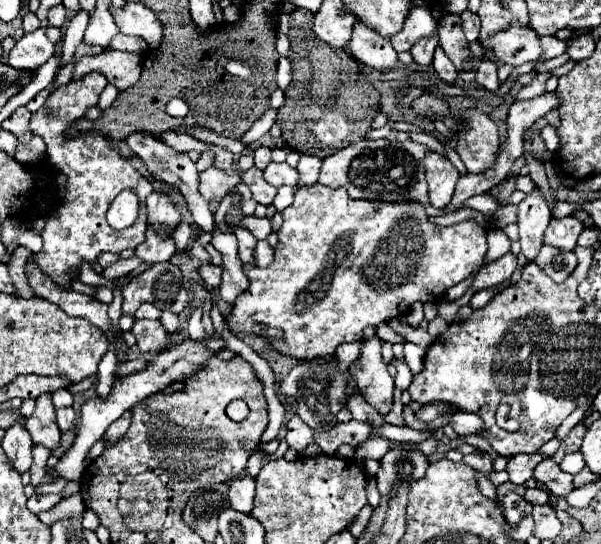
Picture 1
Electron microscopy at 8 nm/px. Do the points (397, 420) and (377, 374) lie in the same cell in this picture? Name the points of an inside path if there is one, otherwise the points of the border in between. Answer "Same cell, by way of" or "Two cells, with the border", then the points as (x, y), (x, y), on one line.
Two cells, with the border (383, 415), (388, 415), (391, 412), (391, 409), (393, 407), (393, 393), (395, 386)

